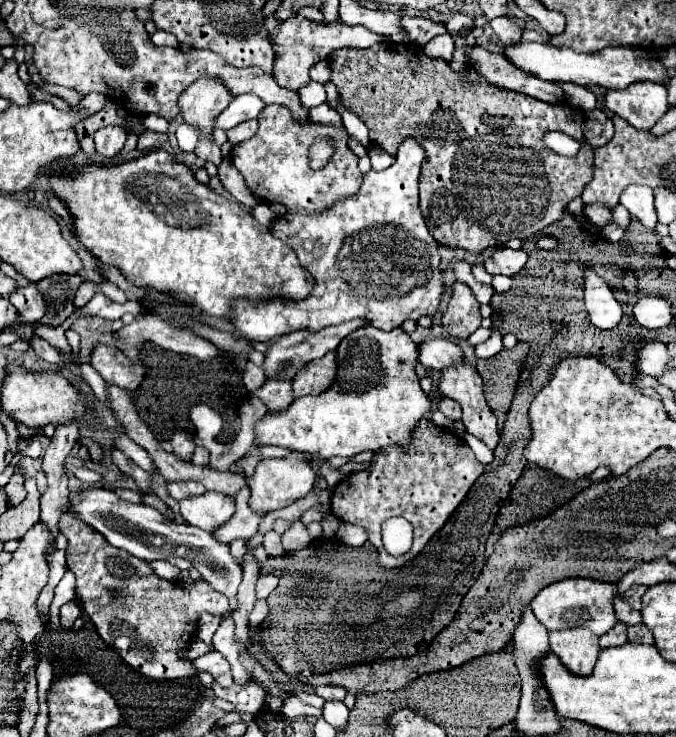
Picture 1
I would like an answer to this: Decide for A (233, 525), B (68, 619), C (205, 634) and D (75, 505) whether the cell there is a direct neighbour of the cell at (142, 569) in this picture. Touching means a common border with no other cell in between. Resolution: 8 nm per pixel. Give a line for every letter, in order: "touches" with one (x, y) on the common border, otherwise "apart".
A: apart
B: touches (79, 605)
C: touches (200, 619)
D: touches (105, 538)

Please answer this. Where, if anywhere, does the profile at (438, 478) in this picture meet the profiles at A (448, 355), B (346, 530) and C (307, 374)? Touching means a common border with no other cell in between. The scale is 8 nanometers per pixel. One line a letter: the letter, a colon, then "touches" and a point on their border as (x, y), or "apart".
A: apart
B: touches (358, 525)
C: apart

